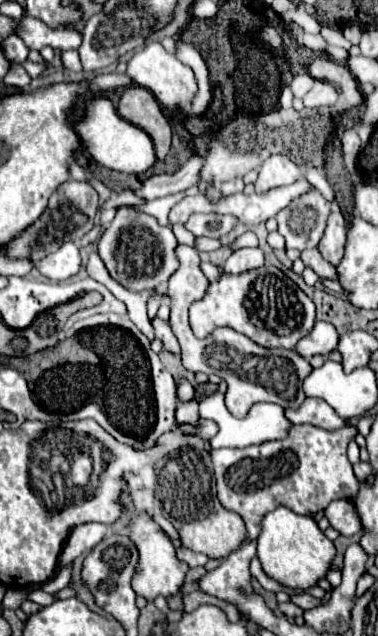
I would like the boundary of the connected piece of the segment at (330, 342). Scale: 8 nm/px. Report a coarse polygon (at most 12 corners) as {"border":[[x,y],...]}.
{"border":[[316,321],[298,341],[304,359],[326,357],[338,345],[334,325]]}

